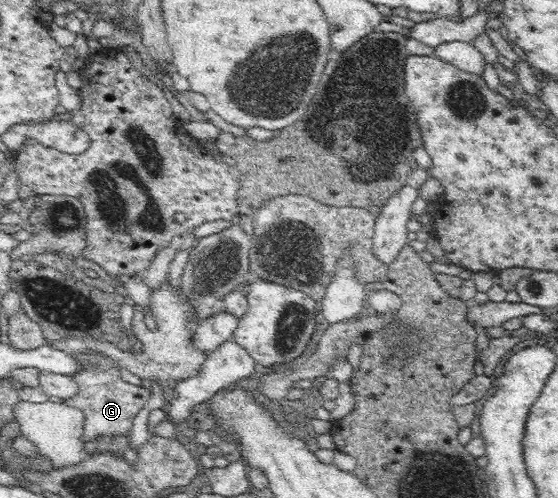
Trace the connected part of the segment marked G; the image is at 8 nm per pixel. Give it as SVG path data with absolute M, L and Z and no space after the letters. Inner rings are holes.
M96 354L80 356L81 370L71 374L78 386L78 391L68 399L61 400L63 403L75 407L85 415L85 428L82 438L83 444L96 441L101 437L129 437L131 435L133 419L147 406L151 392L143 386L133 385L125 381L119 373L119 369L107 370L103 362L91 364Z

